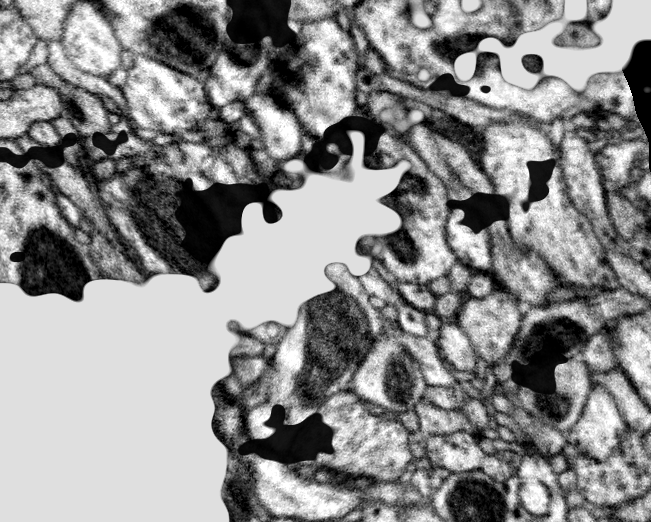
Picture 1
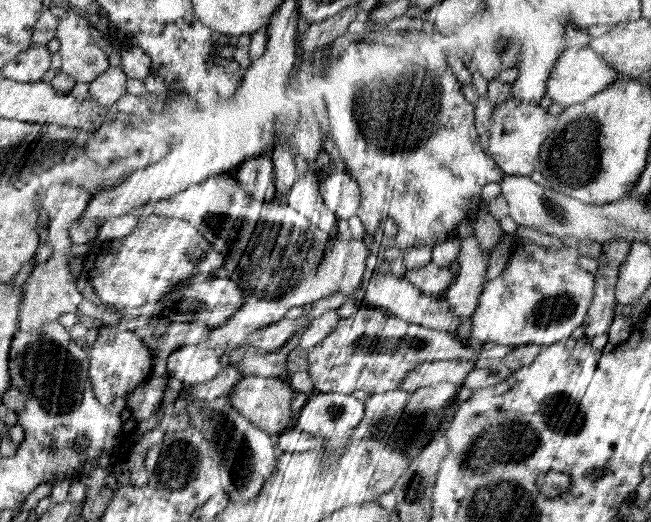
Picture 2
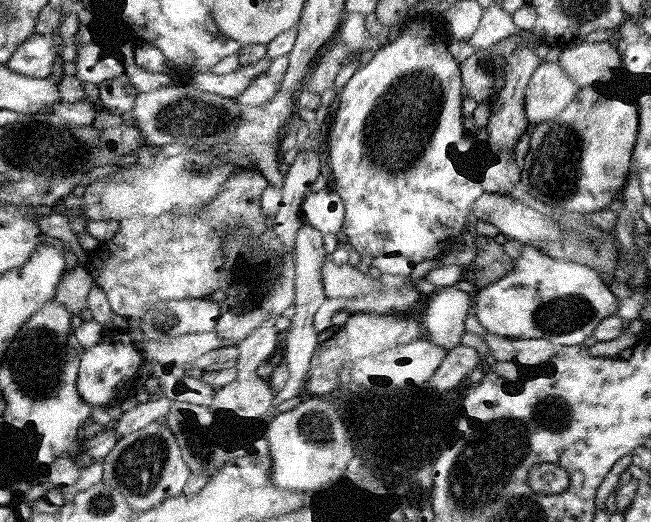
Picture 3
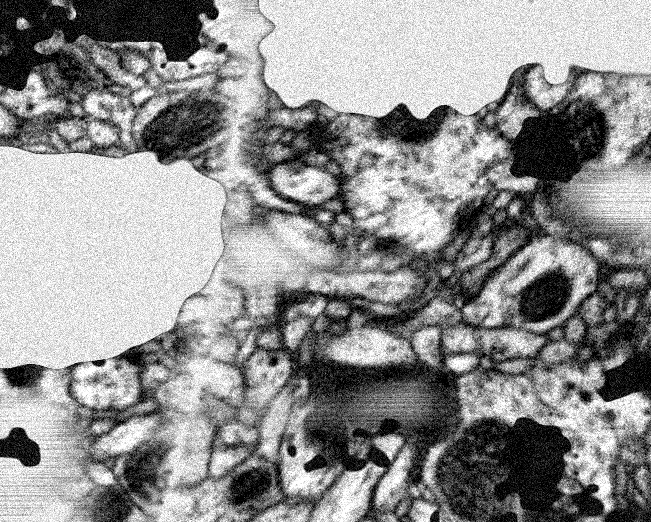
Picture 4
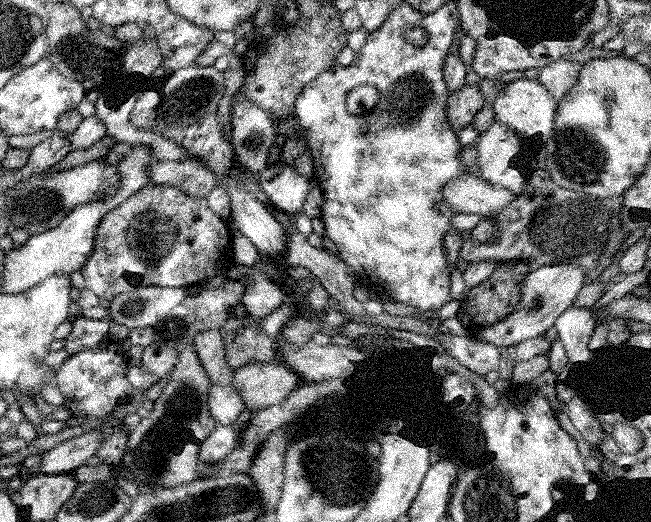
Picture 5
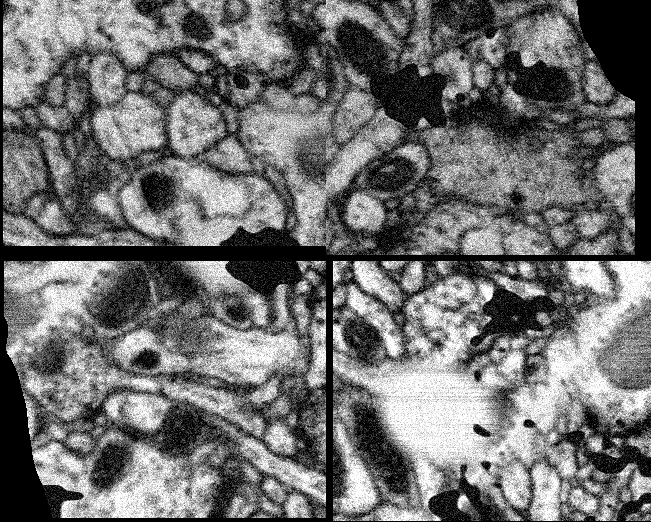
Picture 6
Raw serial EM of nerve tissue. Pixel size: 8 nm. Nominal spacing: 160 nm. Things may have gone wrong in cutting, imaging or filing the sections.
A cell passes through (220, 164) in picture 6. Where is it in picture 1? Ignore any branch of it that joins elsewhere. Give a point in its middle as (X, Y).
(44, 0)

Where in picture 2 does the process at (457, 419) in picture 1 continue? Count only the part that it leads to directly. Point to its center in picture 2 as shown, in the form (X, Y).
(165, 337)

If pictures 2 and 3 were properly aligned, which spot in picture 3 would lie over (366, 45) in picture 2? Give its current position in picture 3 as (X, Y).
(397, 44)

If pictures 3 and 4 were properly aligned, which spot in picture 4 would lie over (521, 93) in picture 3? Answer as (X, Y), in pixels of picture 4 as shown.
(532, 80)

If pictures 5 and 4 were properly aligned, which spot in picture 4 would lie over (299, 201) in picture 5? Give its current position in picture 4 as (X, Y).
(320, 196)

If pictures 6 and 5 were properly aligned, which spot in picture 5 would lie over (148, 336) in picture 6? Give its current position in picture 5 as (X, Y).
(386, 458)

